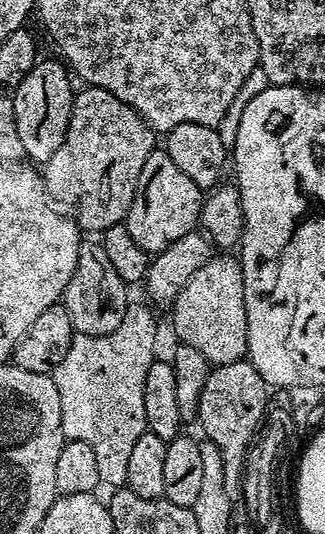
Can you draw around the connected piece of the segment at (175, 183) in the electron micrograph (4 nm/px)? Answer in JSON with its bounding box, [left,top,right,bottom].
[124,148,203,255]

